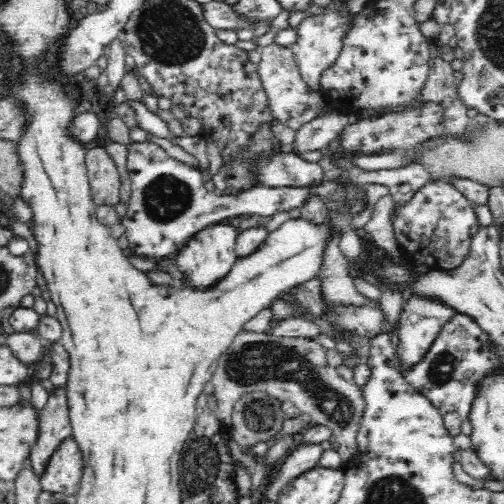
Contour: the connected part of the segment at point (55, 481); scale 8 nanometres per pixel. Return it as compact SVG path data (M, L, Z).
M68 437L54 452L41 478L44 491L75 495L83 475L83 454L78 443Z

